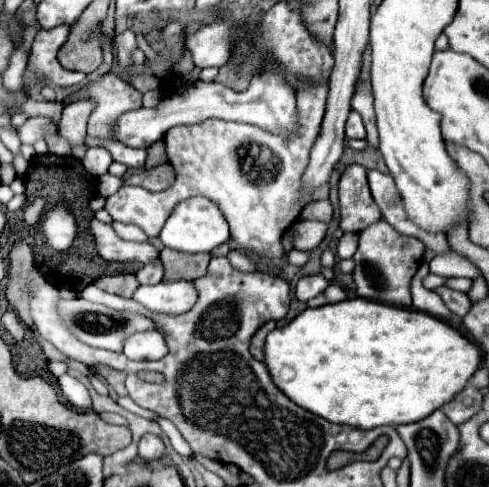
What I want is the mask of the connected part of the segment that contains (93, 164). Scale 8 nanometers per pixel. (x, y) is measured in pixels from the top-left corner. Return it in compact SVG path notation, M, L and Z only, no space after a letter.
M89 147L85 157L83 157L83 167L87 169L87 173L91 175L103 175L107 173L109 165L111 165L111 153L107 149L101 147Z

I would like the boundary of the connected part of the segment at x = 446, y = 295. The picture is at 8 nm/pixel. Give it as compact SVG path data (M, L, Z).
M437 287L435 293L437 293L437 295L443 299L443 303L445 303L455 315L459 315L459 317L463 317L463 315L471 309L469 297L467 297L465 293L461 293L461 291L453 291L453 289L449 289L449 287Z

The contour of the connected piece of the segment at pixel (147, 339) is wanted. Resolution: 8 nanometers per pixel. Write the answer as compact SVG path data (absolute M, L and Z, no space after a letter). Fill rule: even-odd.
M141 331L125 339L123 353L135 361L161 359L167 355L167 345L163 341L163 335L159 335L157 331Z

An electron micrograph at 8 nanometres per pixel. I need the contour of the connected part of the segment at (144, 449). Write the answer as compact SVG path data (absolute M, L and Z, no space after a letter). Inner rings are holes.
M145 435L139 441L139 459L143 463L157 463L165 453L165 445L157 435Z

